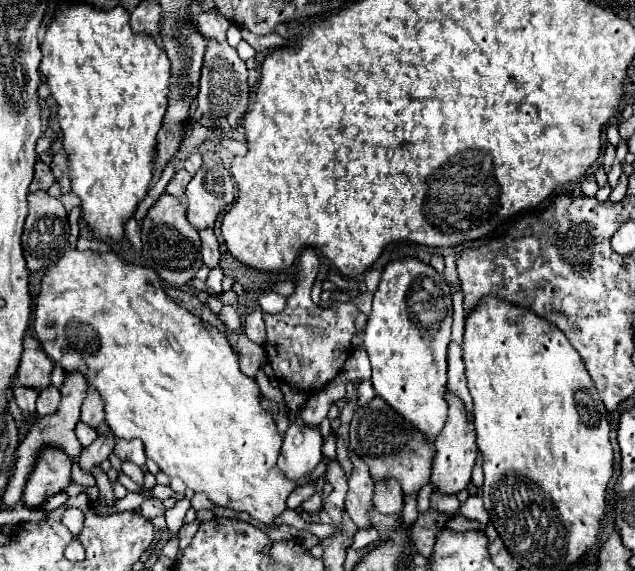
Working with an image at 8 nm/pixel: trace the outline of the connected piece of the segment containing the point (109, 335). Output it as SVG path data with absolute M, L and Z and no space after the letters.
M69 250L53 268L49 268L45 272L45 276L41 280L41 294L37 296L35 304L37 304L37 310L35 310L35 336L41 342L43 350L65 372L75 372L77 370L77 372L83 372L87 376L89 384L93 388L97 388L97 392L105 400L105 422L109 424L111 432L117 438L125 438L125 440L139 438L139 440L143 440L147 458L151 458L161 468L161 472L165 472L169 478L173 478L173 476L181 478L189 490L207 494L209 500L217 506L243 510L243 512L247 512L249 516L253 516L255 520L259 520L261 524L265 524L269 528L273 526L275 518L281 516L287 510L287 496L297 488L297 484L291 484L291 480L287 480L287 476L283 476L283 472L279 472L277 458L279 458L283 438L277 432L273 416L261 406L259 384L255 382L255 378L249 378L239 370L237 356L235 356L233 348L229 346L225 334L221 334L209 322L203 322L199 316L187 312L185 308L181 308L177 302L173 302L163 292L161 280L159 280L155 270L135 266L135 264L125 264L115 254L101 254L101 252L91 252L91 250L87 250L87 252Z

